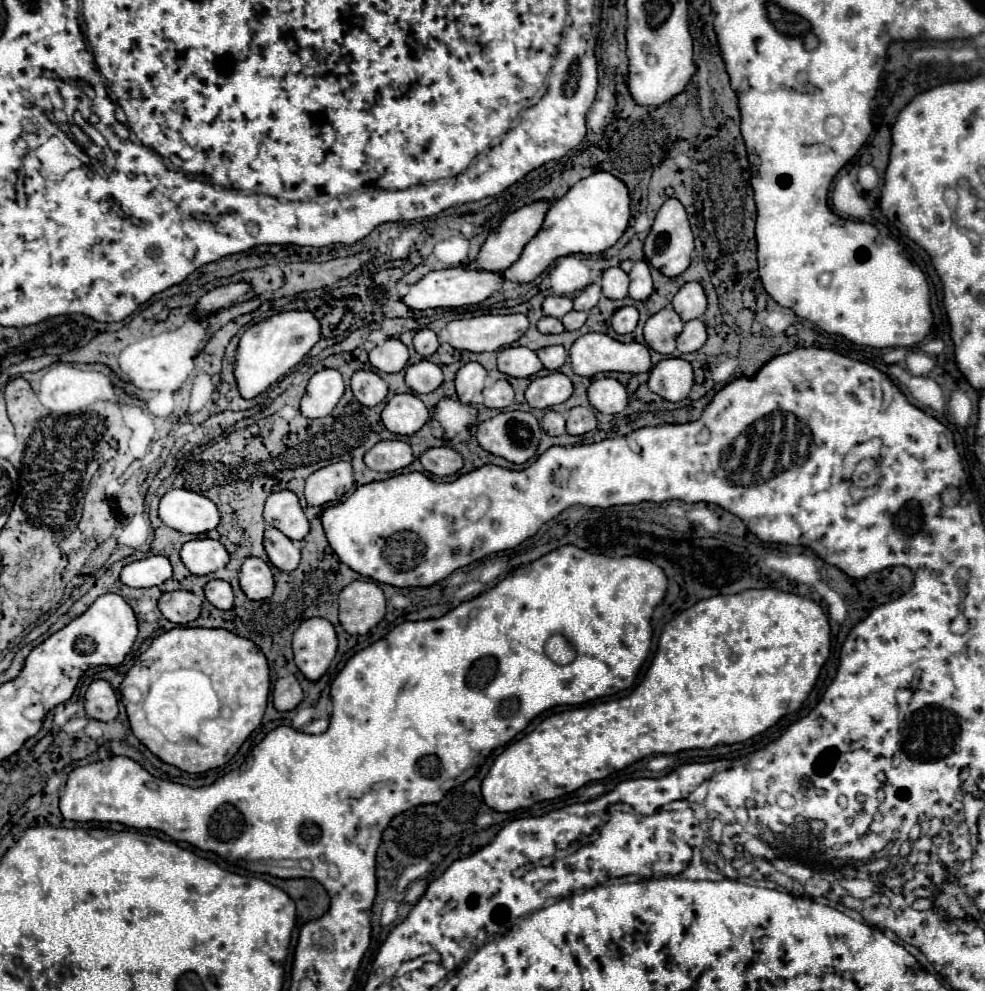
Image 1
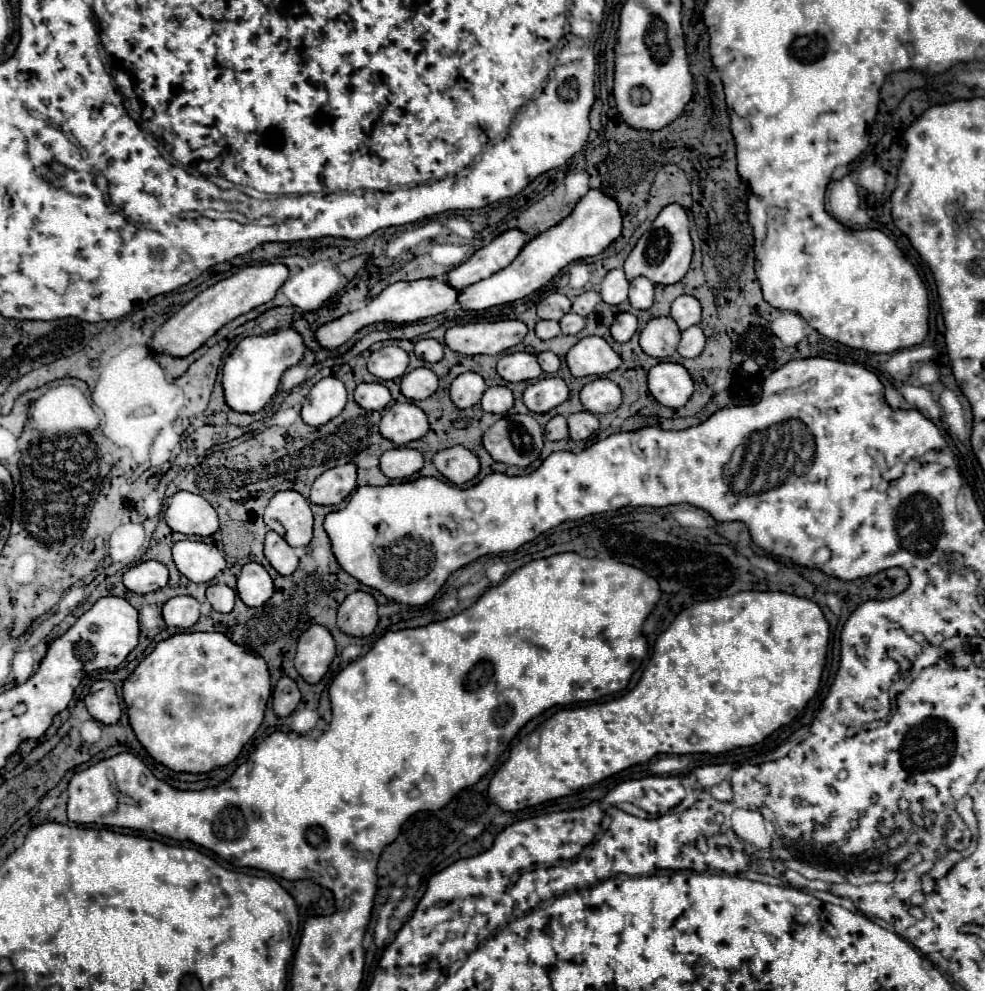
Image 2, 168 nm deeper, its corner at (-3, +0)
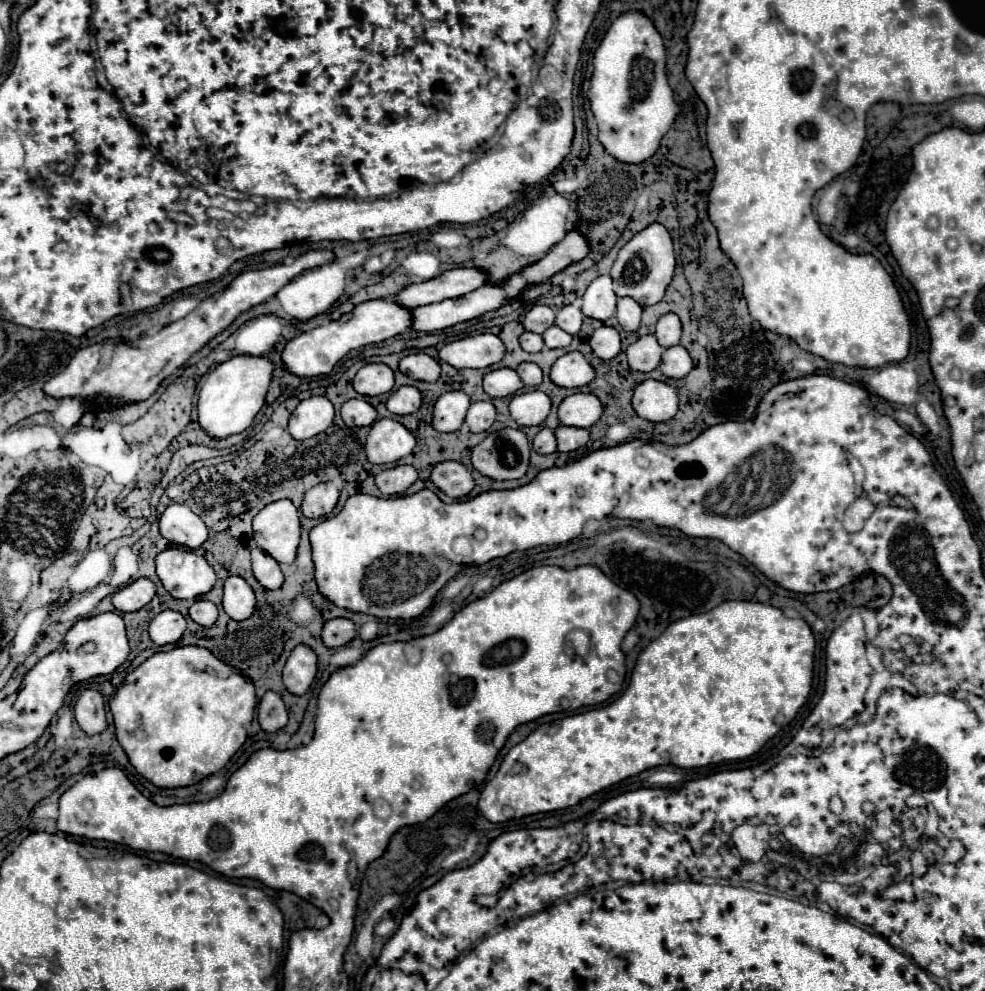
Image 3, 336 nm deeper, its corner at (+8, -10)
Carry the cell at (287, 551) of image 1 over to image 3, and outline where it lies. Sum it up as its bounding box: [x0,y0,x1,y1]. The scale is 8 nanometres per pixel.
[252,549,284,589]

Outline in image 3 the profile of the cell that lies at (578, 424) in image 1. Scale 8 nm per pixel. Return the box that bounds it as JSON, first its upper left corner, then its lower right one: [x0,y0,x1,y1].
[556,425,588,453]

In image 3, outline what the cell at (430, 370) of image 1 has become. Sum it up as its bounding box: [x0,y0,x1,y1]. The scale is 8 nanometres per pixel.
[386,385,422,415]

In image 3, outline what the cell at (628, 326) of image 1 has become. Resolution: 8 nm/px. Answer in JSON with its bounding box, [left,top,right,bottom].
[590,327,620,361]

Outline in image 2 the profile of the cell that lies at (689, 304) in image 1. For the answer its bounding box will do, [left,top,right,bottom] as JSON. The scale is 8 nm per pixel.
[671,295,701,331]

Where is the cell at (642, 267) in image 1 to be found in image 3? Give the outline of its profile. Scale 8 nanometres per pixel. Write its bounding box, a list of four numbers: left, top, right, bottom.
[618,297,642,331]

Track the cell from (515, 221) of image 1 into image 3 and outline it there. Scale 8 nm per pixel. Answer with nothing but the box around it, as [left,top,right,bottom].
[394,267,486,309]

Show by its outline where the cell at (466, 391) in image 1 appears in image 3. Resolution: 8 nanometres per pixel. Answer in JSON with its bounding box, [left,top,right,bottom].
[432,391,470,433]

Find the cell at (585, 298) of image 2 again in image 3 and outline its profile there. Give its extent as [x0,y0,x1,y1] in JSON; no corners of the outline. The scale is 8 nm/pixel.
[556,305,584,335]

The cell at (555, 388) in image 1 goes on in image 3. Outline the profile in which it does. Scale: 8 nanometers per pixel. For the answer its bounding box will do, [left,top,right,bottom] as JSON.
[510,391,550,427]

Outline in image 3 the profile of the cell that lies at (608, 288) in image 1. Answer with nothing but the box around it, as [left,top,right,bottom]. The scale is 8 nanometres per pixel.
[582,275,616,321]

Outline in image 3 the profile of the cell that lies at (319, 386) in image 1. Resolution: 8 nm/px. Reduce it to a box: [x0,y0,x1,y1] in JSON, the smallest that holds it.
[288,397,334,439]

